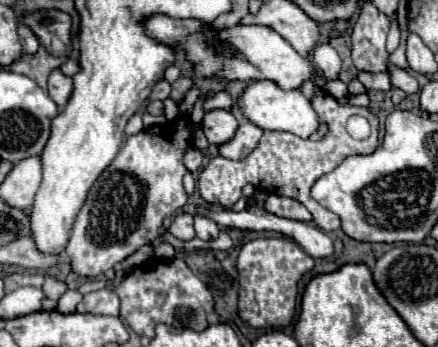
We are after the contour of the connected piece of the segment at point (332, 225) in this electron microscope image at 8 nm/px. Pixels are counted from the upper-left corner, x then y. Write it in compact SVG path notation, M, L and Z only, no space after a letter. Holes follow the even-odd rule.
M321 87L315 89L315 97L311 99L311 105L319 117L321 123L329 127L327 135L319 141L311 139L301 139L293 133L275 133L275 131L265 131L257 147L273 147L273 193L281 197L291 197L303 203L311 213L313 213L313 223L319 225L323 231L335 231L341 227L341 219L335 213L329 213L329 209L321 207L315 199L311 199L309 189L311 185L325 173L329 173L333 167L337 167L343 159L349 155L371 155L377 149L377 129L379 129L379 119L373 111L367 107L355 107L355 105L341 105L335 97L325 93ZM351 115L363 115L371 123L371 135L363 141L355 141L347 129L345 123Z

